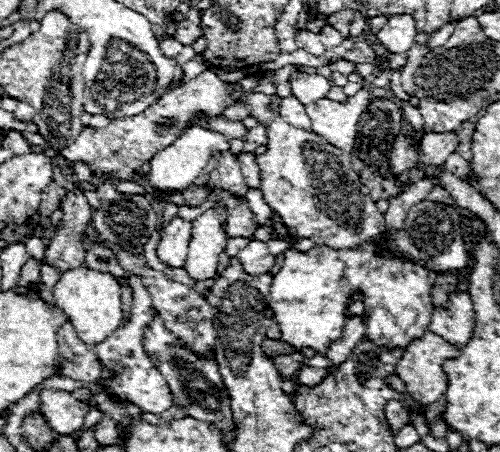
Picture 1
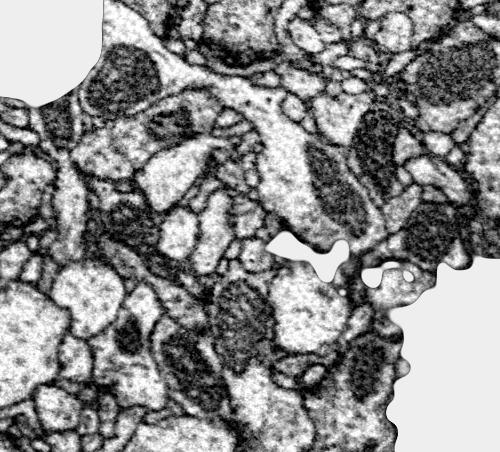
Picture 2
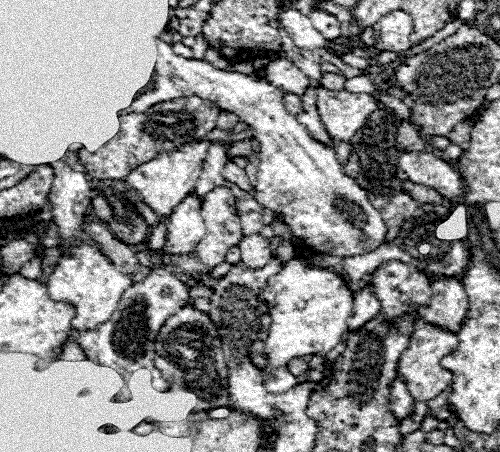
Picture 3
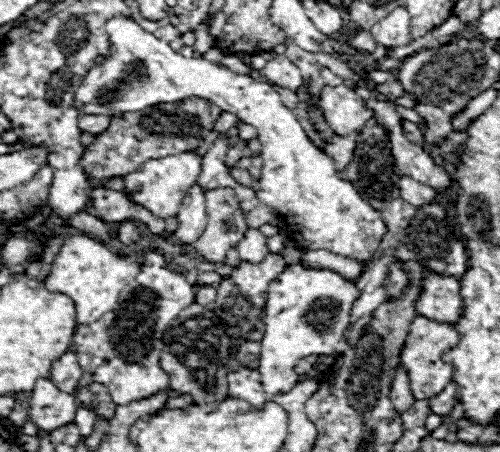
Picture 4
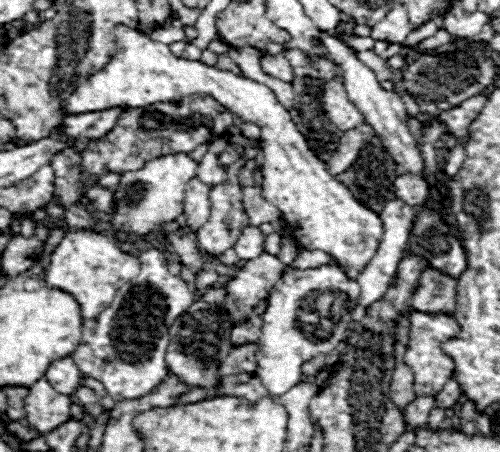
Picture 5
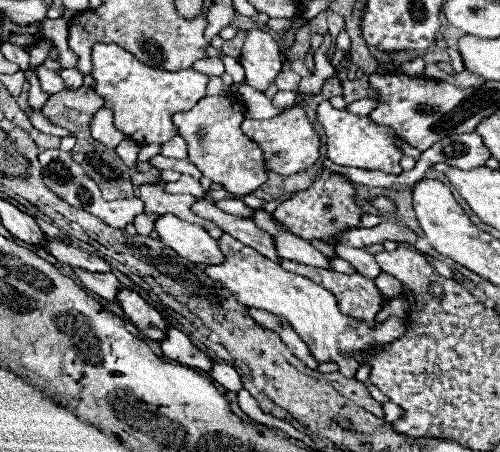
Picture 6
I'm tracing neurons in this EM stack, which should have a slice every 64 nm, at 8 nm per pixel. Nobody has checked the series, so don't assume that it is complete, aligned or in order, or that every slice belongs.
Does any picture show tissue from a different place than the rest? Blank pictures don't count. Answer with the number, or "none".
6

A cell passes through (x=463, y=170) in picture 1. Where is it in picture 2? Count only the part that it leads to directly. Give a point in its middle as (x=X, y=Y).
(x=456, y=159)

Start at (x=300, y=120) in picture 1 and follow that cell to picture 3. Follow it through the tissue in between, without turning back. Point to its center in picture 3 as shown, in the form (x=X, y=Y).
(x=292, y=103)

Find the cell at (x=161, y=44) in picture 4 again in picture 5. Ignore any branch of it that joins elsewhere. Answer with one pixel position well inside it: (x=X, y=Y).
(x=325, y=215)

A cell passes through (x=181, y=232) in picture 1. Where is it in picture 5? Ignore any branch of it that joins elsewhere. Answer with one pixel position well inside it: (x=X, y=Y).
(x=196, y=208)

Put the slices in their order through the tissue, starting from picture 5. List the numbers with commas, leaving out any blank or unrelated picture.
5, 4, 3, 2, 1

